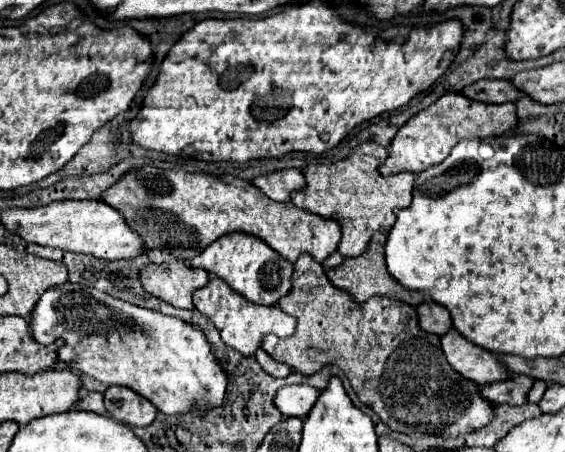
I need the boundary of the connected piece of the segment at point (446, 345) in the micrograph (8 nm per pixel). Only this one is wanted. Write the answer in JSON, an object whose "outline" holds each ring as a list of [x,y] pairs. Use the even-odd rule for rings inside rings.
{"outline":[[[452,328],[440,340],[450,366],[456,372],[464,374],[464,378],[472,378],[472,382],[480,386],[508,378],[506,366],[494,354],[476,346],[474,342],[464,338],[458,330]]]}

